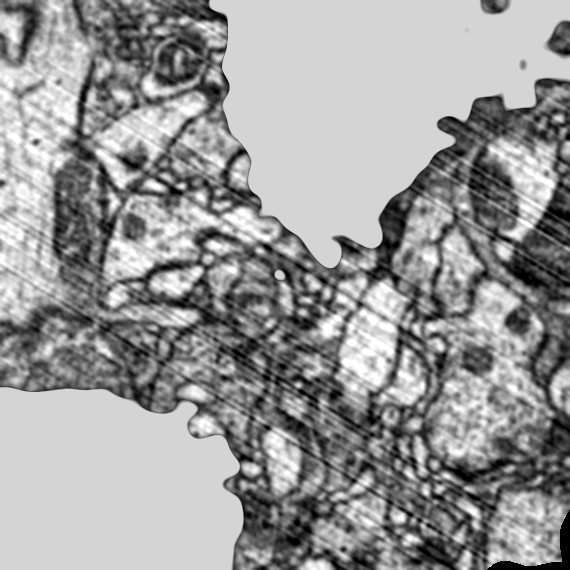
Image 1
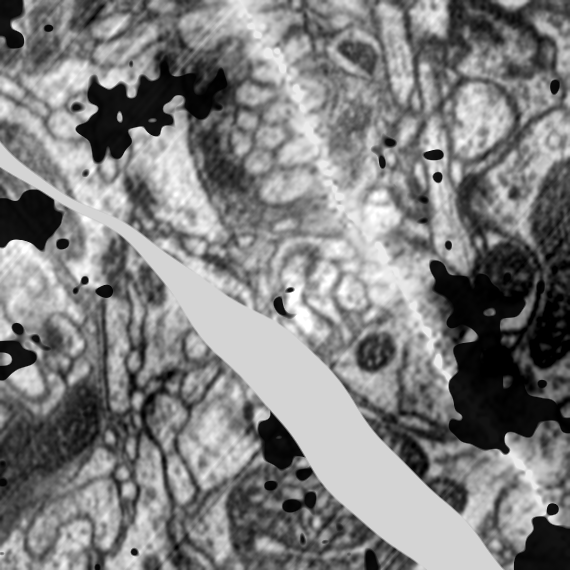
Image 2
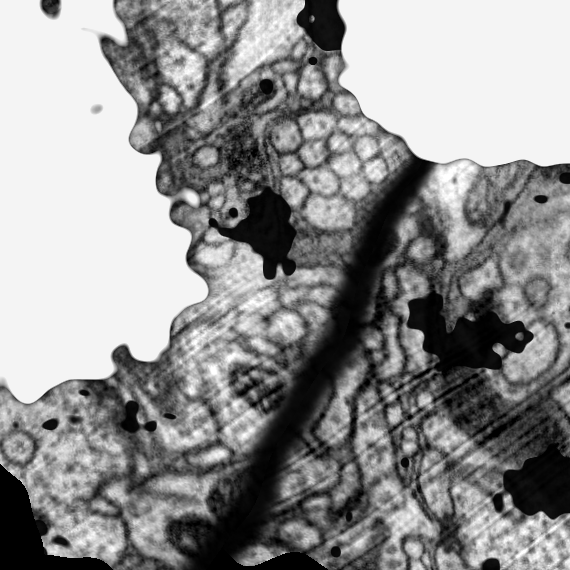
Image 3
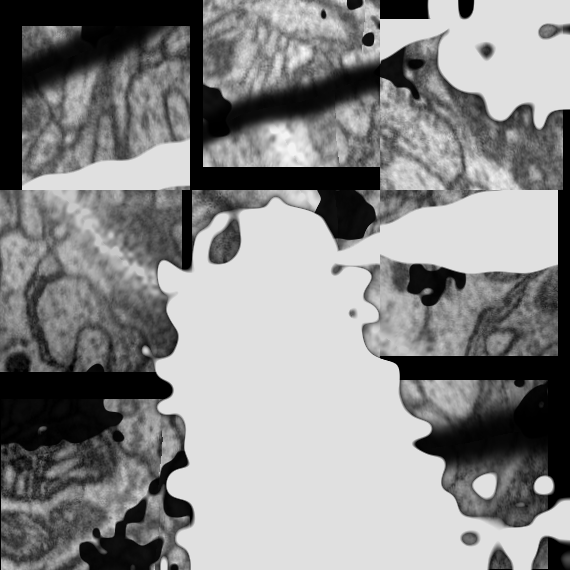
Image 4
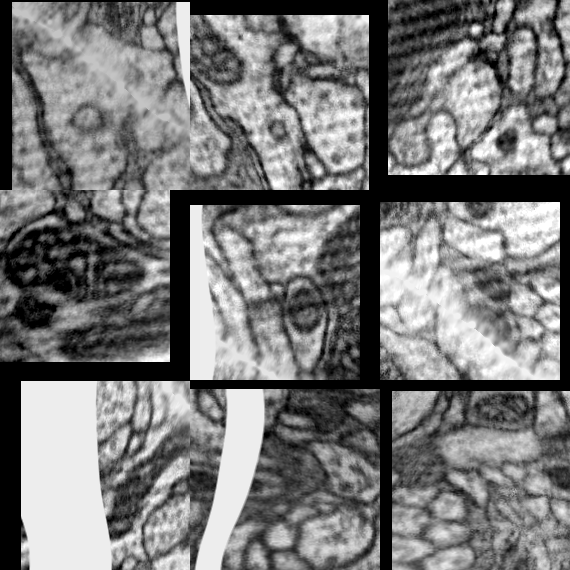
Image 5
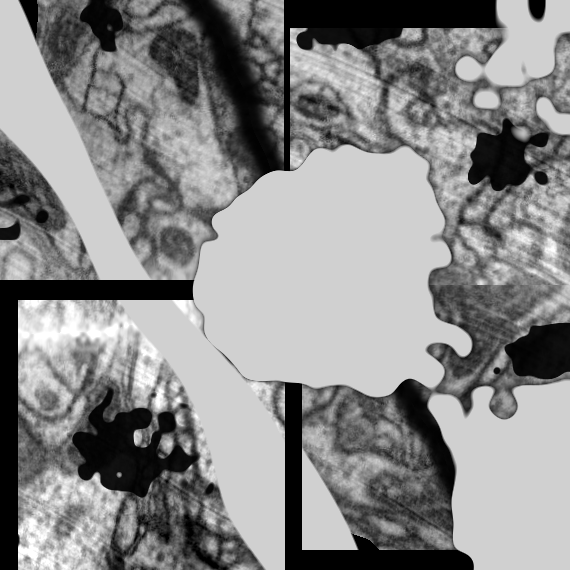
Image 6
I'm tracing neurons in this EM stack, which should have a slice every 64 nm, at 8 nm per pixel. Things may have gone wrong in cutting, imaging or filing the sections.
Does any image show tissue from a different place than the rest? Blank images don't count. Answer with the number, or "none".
1

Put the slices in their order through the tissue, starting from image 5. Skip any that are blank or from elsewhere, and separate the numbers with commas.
5, 4, 2, 3, 6

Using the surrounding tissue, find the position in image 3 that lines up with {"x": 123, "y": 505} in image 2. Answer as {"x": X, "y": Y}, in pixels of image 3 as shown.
{"x": 415, "y": 467}

